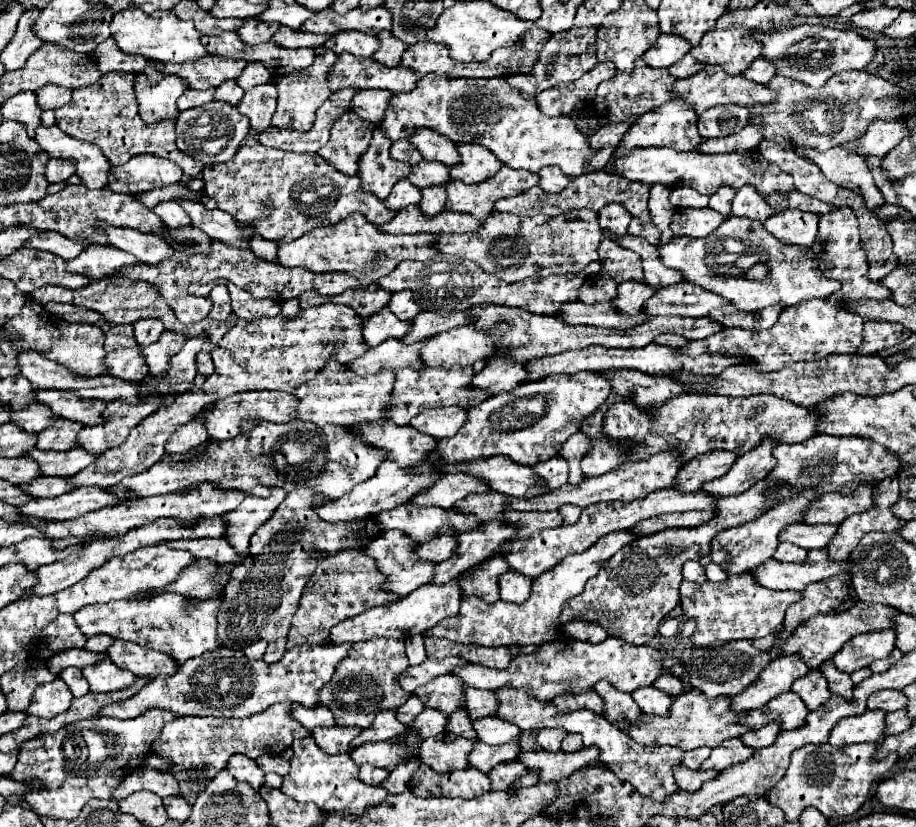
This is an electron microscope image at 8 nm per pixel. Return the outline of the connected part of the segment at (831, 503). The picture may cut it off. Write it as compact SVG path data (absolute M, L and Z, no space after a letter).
M862 483L854 493L842 495L842 493L824 493L820 501L810 505L806 511L804 523L816 525L816 523L832 523L838 525L846 517L854 513L862 513L874 505L870 485Z

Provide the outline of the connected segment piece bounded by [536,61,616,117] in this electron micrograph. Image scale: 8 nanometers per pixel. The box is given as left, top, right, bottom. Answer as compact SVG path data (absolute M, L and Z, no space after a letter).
M610 61L598 63L594 69L584 73L580 79L562 83L542 91L536 101L542 111L548 115L570 115L574 111L582 111L594 103L596 89L602 81L616 75L616 67Z

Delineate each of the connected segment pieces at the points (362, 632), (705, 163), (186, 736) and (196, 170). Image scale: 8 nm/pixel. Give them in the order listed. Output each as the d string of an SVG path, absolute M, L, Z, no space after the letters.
M454 577L452 581L448 581L444 585L428 583L428 585L418 587L414 593L402 597L396 603L390 603L390 605L384 605L384 607L372 607L358 617L350 617L350 619L342 621L342 625L336 625L330 631L330 641L332 643L346 643L346 641L358 643L358 641L366 641L366 639L374 639L374 637L408 639L410 635L418 635L426 629L432 629L442 619L456 615L460 599L462 599L460 577Z
M636 147L630 149L624 155L618 155L618 151L612 153L610 161L604 165L604 169L610 169L612 173L626 177L630 181L640 181L640 183L662 183L662 185L672 185L672 187L692 187L700 191L702 195L712 195L716 193L718 187L728 185L732 189L740 189L744 185L754 185L756 191L766 197L770 193L786 193L794 189L792 177L784 171L778 169L778 165L768 163L766 159L760 157L756 149L744 151L744 153L716 153L716 155L706 155L700 151L676 151L670 147Z
M284 701L278 705L270 705L270 709L244 717L244 719L222 719L222 717L176 717L166 723L160 737L154 741L152 749L162 757L168 757L174 765L182 769L190 767L206 767L206 769L224 769L226 761L234 753L244 753L250 759L260 757L262 753L278 755L286 747L290 747L296 739L310 737L312 733L302 727L292 717L292 703Z
M112 71L98 79L98 83L90 87L80 87L72 91L72 101L60 109L56 109L56 123L58 127L68 133L70 137L78 141L94 143L102 149L104 157L110 161L110 165L122 165L130 157L140 153L152 153L160 155L164 159L174 161L184 175L198 177L204 169L204 165L196 159L192 159L186 153L180 153L176 147L176 121L166 119L158 123L144 123L138 115L138 103L134 97L134 73L122 73Z

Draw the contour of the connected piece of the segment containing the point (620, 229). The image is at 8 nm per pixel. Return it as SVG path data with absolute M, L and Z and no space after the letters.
M610 203L598 211L598 219L600 219L600 229L606 229L614 235L624 235L632 221L632 215L626 213L624 205Z

